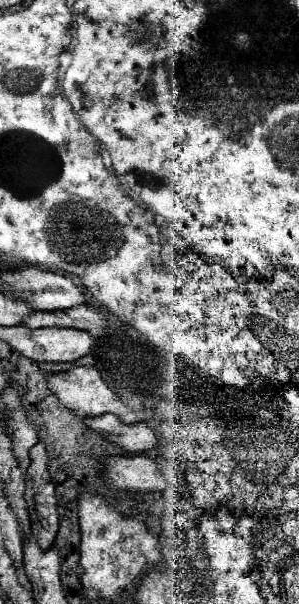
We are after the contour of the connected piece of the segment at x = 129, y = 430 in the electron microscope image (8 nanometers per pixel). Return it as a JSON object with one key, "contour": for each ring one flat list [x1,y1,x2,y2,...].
{"contour":[[107,415,101,417,91,417,85,421,91,429,95,429,97,433,105,435,105,439,109,439,115,445,121,445,125,451,129,453,141,453,141,451,149,451,153,449,159,439,155,435,155,431,145,425,145,423,137,423,137,425,125,425,121,421,107,419]]}

